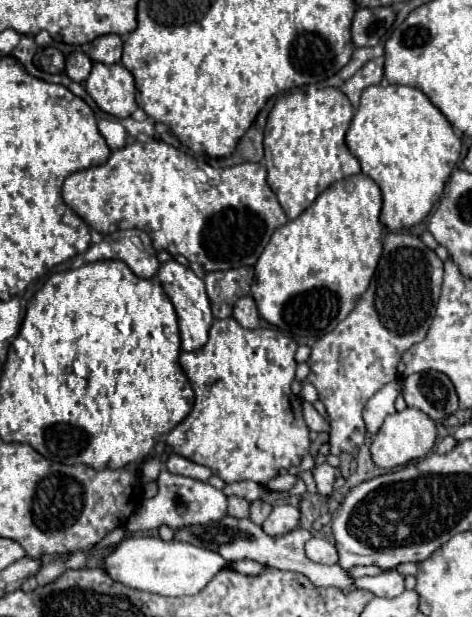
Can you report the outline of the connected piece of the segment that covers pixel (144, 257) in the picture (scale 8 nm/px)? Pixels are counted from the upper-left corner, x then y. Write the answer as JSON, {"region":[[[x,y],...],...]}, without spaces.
{"region":[[[137,229],[116,230],[109,241],[92,244],[84,254],[85,262],[111,259],[126,262],[140,278],[154,278],[160,266],[150,236]]]}

